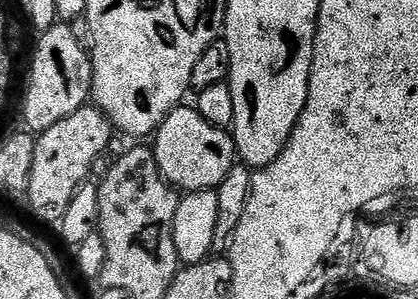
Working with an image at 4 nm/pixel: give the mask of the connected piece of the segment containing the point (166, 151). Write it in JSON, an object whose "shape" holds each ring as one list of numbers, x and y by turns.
{"shape":[[192,105,175,107,156,128,155,139,158,169,167,183,184,193,213,190,238,162,236,141,231,134,225,128,210,125]]}

